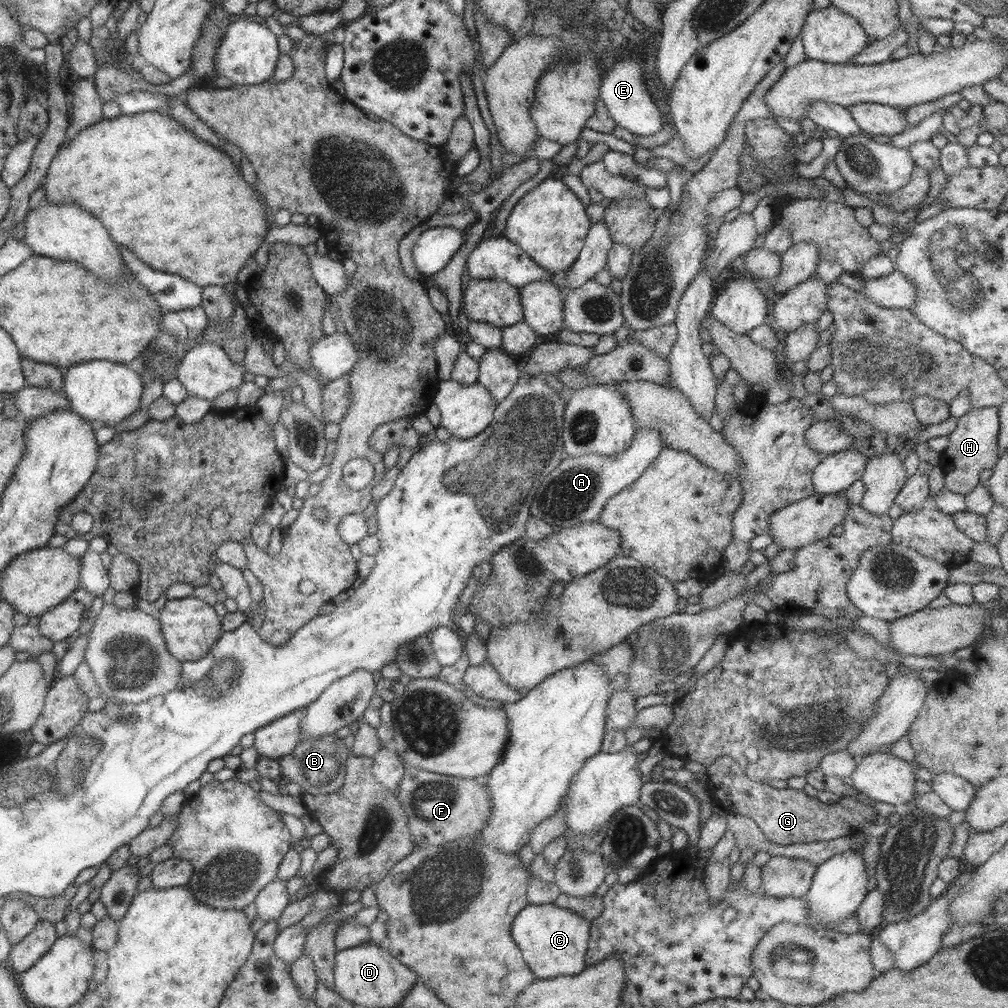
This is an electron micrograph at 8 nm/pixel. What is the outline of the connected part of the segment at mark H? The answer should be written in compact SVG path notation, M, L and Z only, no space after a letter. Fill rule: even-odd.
M998 407L971 408L958 419L954 431L948 435L949 445L940 453L939 466L944 469L945 488L961 495L970 494L980 485L984 470L994 469L999 457L998 435L1000 419Z

